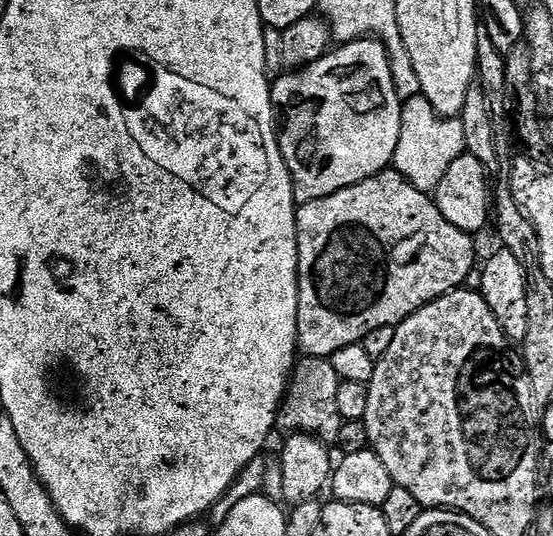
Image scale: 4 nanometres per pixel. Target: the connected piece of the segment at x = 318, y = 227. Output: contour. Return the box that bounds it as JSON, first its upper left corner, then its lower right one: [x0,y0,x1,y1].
[296,169,474,359]

